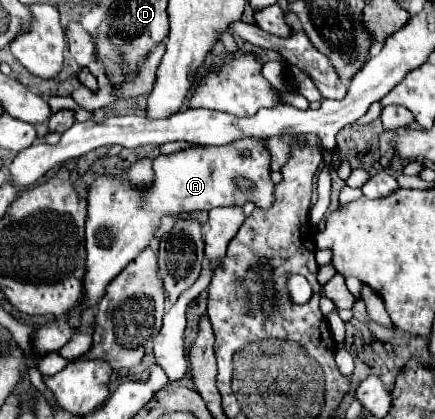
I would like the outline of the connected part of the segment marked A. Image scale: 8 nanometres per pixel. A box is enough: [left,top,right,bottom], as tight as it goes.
[35,137,275,353]

